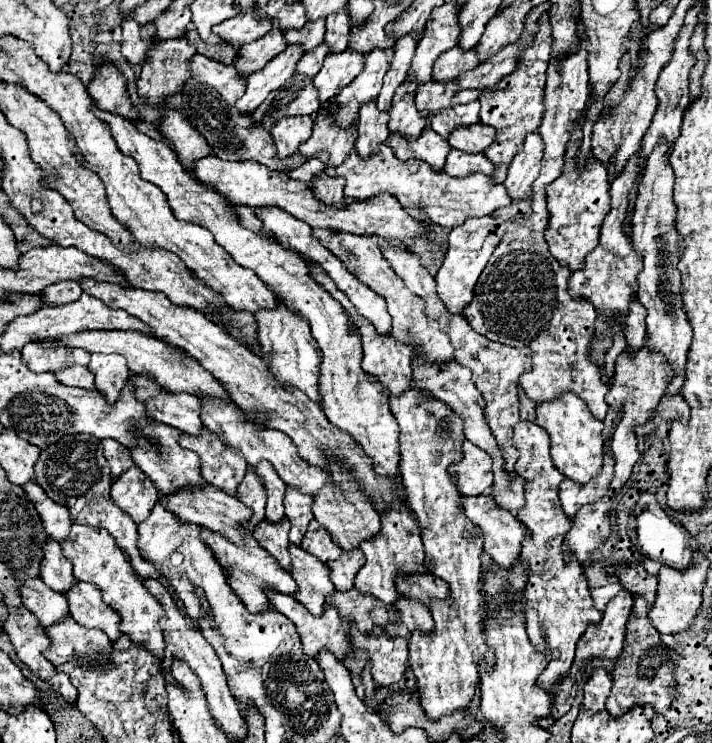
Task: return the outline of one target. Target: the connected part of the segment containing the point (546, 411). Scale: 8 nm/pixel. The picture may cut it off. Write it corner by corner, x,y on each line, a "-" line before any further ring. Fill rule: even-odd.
564,392
554,400
536,404
536,424
550,436
550,454
554,466
574,482
588,482
602,468
602,428
604,424
592,416
586,402
572,392

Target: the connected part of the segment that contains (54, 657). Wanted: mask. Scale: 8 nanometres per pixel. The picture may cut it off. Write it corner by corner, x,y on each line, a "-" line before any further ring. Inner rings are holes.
66,616
50,628
44,628
44,632
50,638
46,660
54,666
60,666
70,658
90,660
94,666
108,662
106,652
110,652
110,638
98,628
84,628
74,618

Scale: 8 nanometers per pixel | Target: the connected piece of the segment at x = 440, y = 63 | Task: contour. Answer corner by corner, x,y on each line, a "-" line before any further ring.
454,46
452,50
446,50
442,56
438,56
432,70
432,80
438,80
438,82
456,80
462,72
476,68
478,64
480,64
480,58
476,56
474,50
464,52
460,46

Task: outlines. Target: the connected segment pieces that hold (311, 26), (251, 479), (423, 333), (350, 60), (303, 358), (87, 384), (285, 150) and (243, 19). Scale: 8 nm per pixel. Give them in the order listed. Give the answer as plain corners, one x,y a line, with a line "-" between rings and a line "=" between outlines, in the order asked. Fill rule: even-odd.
320,18
320,20
312,20
308,24
304,24
302,28
290,28
284,32
288,44
302,44
304,50
310,50
310,48
316,48
318,44
324,42
324,32
326,32
326,20
=
248,470
244,480
238,486
238,500
242,504
246,504
248,508
252,508
252,518
244,524
248,530
254,530
254,526
264,520
264,506
266,506
266,490
262,488
262,482
258,480
258,476
252,476
252,472
=
314,230
314,236
332,254
336,254
346,264
346,268
350,268
350,272
354,276
358,276
358,280
368,284
376,294
380,294
386,300
388,312
392,316
392,336
396,340
402,340
404,344
408,344
412,348
422,346
422,354
430,362
444,364
444,362
452,360
454,350
452,350
448,336
440,330
438,322
428,316
426,302
420,296
416,296
414,292
410,292
404,286
404,280
398,278
396,272
390,268
390,264
382,258
382,252
378,248
378,236
358,236
358,234
346,234
346,232
336,234
336,232
330,232
330,230
=
344,50
338,54
328,54
322,70
314,76
314,86
320,92
320,102
336,96
344,86
348,86
364,68
364,54
354,50
=
280,298
278,306
272,310
258,310
254,316
258,320
258,338
262,344
262,358
270,364
270,372
284,384
284,386
296,386
302,390
310,400
320,404
318,396
318,364
320,364
320,352
316,346
316,340
310,334
308,320
290,310
=
68,366
64,370
56,370
54,378
70,388
94,388
94,376
90,376
86,366
=
292,116
292,118
280,118
272,126
272,136
278,148
278,156
288,158
298,152
298,146
310,138
314,118
312,116
=
252,8
248,12
242,12
230,20
224,20
222,24
214,26
214,32
220,34
222,38
226,38
228,42
252,42
258,40
262,36
266,36
272,28
272,22
268,18
266,12

